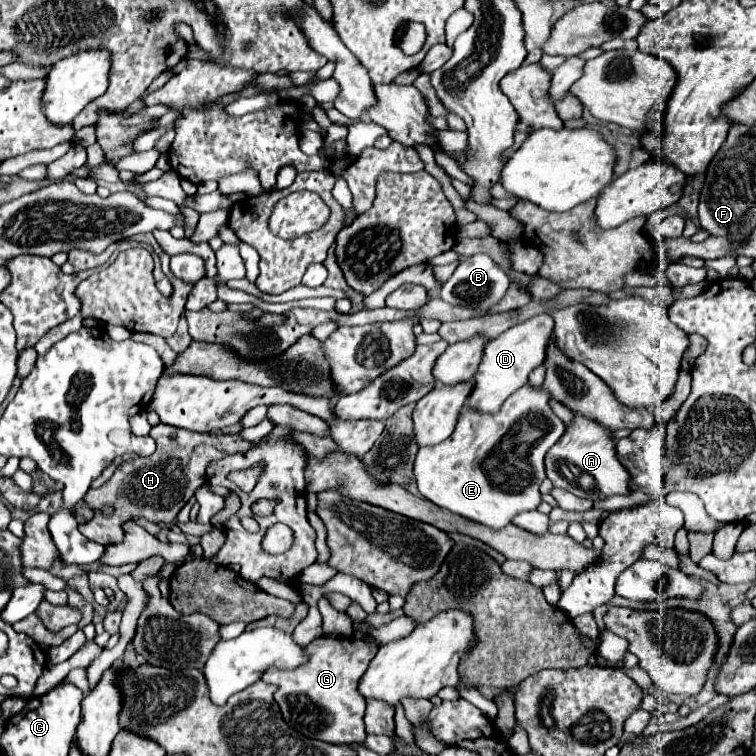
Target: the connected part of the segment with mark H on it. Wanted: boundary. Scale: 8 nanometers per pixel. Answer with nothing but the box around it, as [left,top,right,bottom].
[80,423,264,545]

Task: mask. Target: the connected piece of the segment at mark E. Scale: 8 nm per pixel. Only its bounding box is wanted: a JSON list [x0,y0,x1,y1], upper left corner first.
[414,383,566,529]

